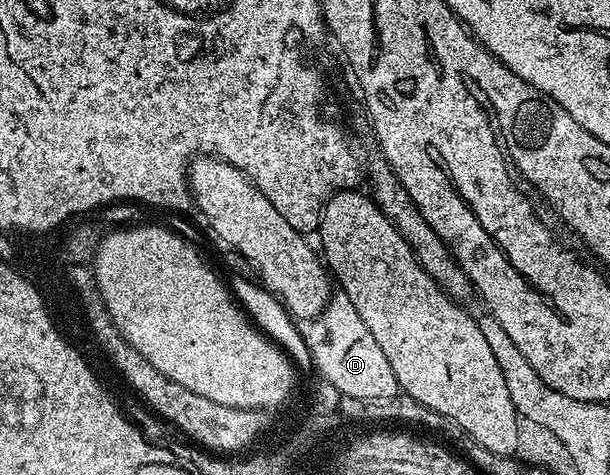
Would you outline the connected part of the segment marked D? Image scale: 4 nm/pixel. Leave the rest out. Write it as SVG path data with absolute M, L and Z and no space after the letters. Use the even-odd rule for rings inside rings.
M343 293L333 294L323 313L311 320L310 327L312 332L308 331L306 338L315 374L320 374L323 382L334 385L341 396L352 397L355 401L383 401L400 391L390 361L386 361L378 341L374 341L366 325L362 325L362 317L358 317L358 309L354 309L350 297Z

